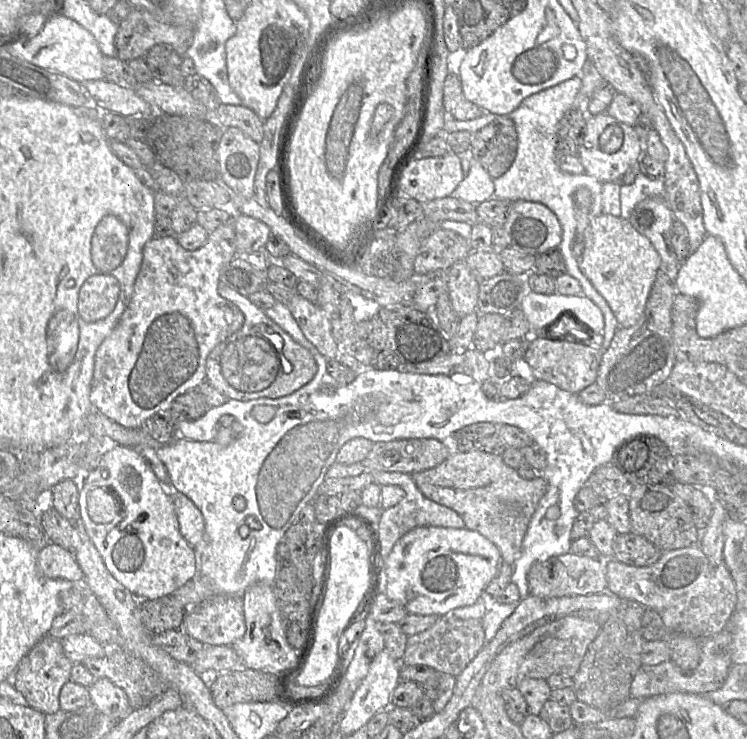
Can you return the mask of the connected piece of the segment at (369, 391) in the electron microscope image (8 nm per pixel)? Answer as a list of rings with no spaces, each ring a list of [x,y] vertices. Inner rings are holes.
[[[277,301],[273,307],[264,311],[295,341],[312,353],[318,367],[315,377],[308,384],[284,397],[275,399],[264,397],[249,401],[229,399],[223,405],[210,407],[197,420],[178,422],[178,433],[183,438],[174,439],[156,450],[158,458],[163,462],[169,474],[169,487],[167,488],[187,496],[203,515],[204,537],[194,550],[196,561],[197,558],[201,561],[199,574],[206,576],[213,583],[214,594],[242,596],[250,586],[256,583],[273,587],[277,573],[276,548],[278,543],[282,541],[289,527],[296,523],[296,518],[302,508],[314,501],[340,449],[346,442],[356,437],[363,437],[374,443],[417,438],[450,441],[450,436],[465,426],[491,422],[518,427],[531,438],[532,442],[539,445],[547,458],[546,468],[539,475],[546,479],[548,488],[530,519],[522,541],[520,556],[513,564],[511,582],[517,586],[522,599],[530,595],[527,576],[534,562],[571,553],[570,532],[580,513],[574,507],[574,498],[577,492],[586,485],[589,476],[597,467],[612,463],[613,453],[621,442],[638,434],[650,434],[661,439],[670,449],[672,456],[707,454],[716,459],[725,456],[723,446],[717,443],[718,439],[715,434],[703,430],[682,417],[619,413],[608,402],[598,405],[584,404],[578,394],[535,379],[530,366],[524,359],[512,361],[510,377],[524,378],[531,384],[530,389],[517,399],[499,402],[488,399],[481,389],[481,384],[464,374],[446,376],[361,368],[359,375],[351,383],[340,384],[328,373],[328,359],[305,337],[287,304]],[[225,414],[232,415],[241,423],[242,432],[234,442],[223,446],[214,439],[218,431],[218,420]],[[552,506],[557,506],[560,511],[559,517],[554,520],[545,516],[548,508]],[[556,526],[563,528],[563,533],[559,536],[555,533]]]

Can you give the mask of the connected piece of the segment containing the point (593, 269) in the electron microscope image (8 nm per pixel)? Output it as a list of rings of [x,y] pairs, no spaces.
[[[602,213],[593,218],[584,232],[585,249],[579,268],[606,300],[622,328],[635,325],[642,317],[661,265],[650,240],[640,234],[629,219]]]

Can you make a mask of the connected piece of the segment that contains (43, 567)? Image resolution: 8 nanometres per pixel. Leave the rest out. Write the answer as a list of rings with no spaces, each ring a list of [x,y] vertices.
[[[47,543],[39,549],[38,569],[48,578],[62,578],[69,581],[84,580],[84,573],[74,553],[55,543]]]

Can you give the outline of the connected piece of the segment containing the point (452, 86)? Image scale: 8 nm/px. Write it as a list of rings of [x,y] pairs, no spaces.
[[[455,62],[444,82],[443,106],[448,114],[460,121],[473,120],[490,113],[465,98],[458,75],[458,63]]]

